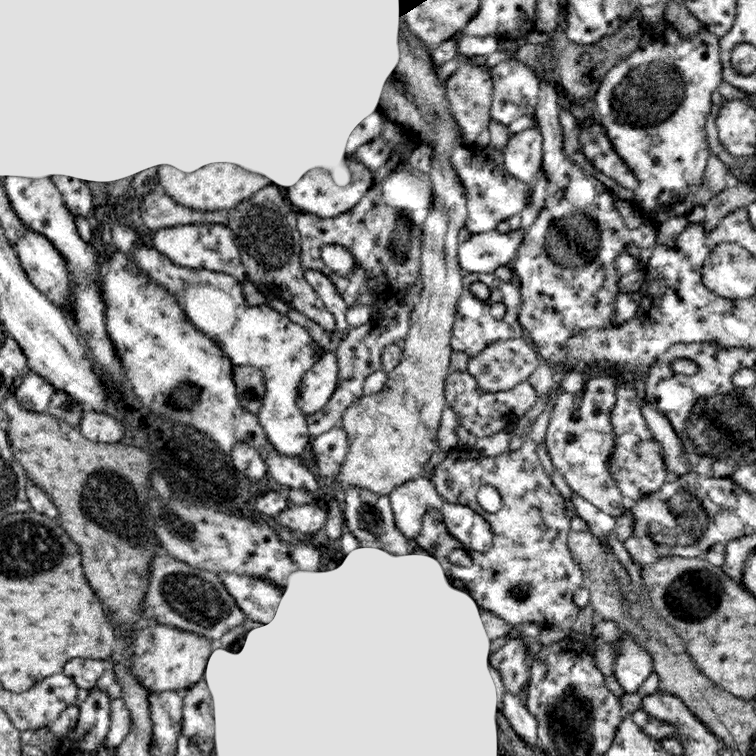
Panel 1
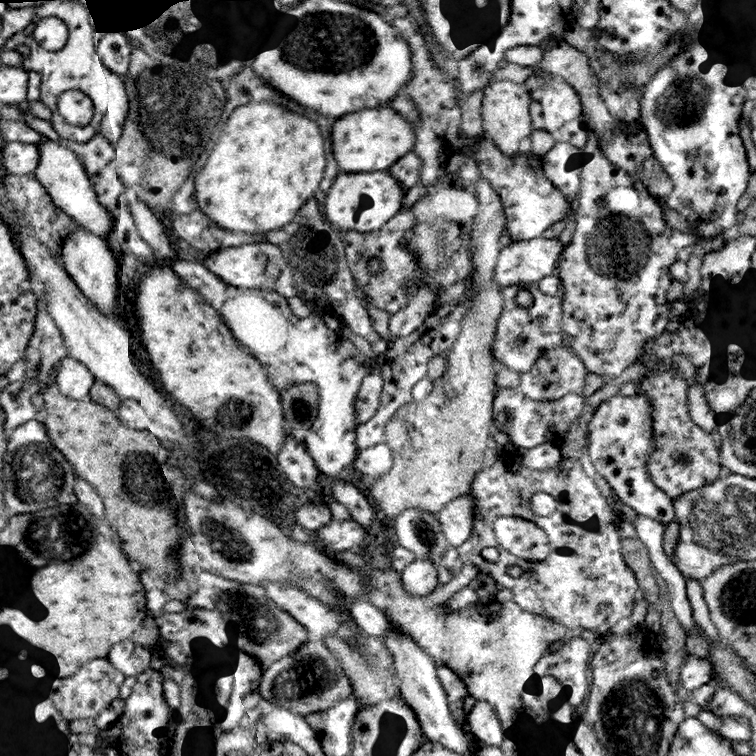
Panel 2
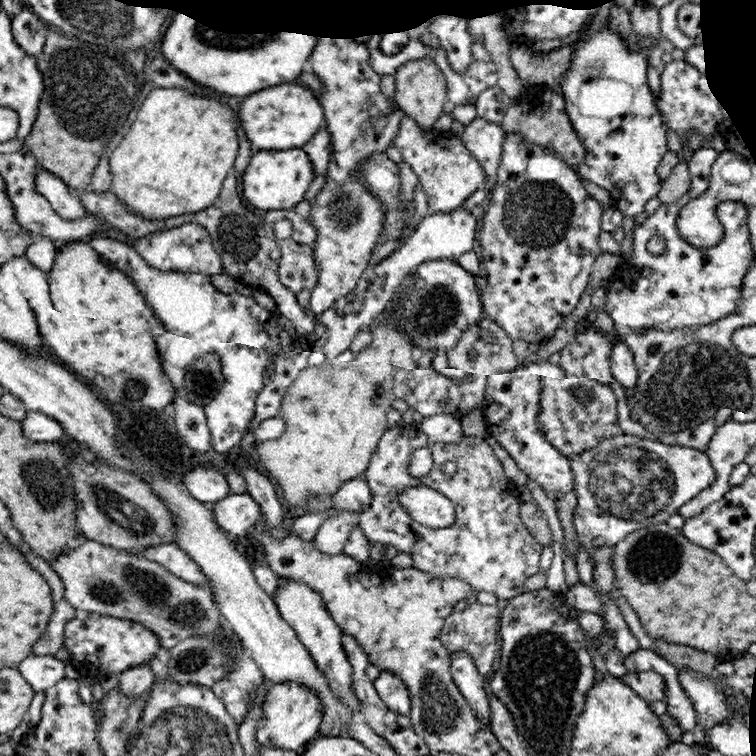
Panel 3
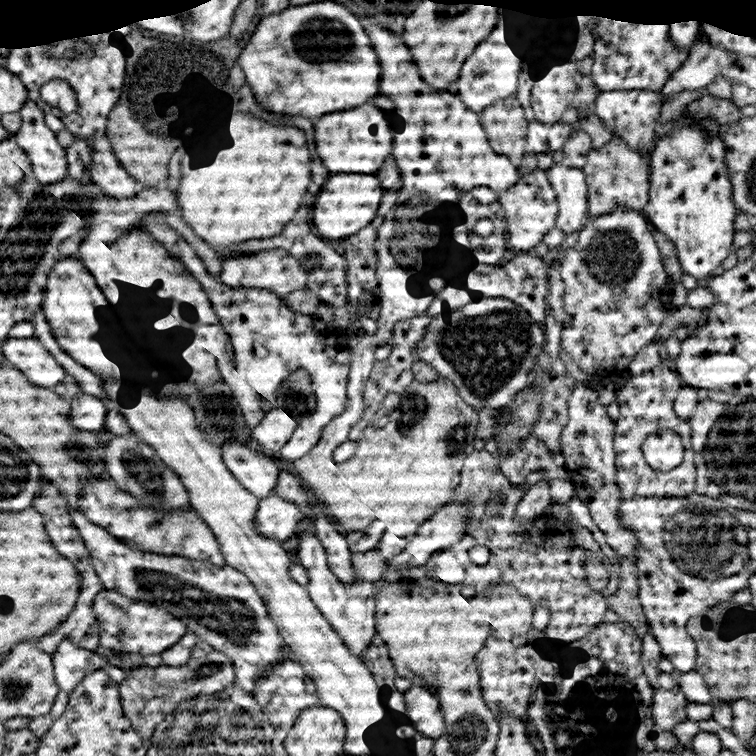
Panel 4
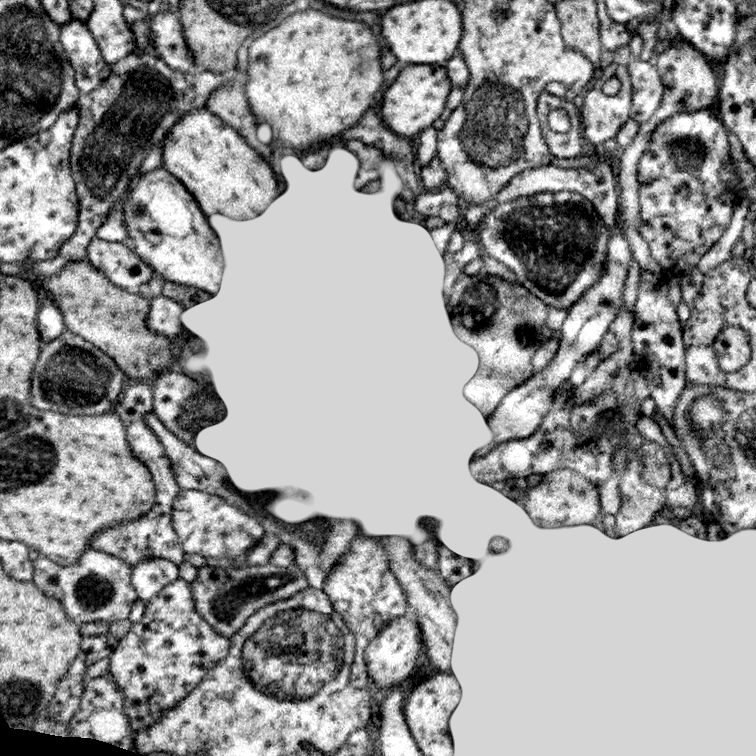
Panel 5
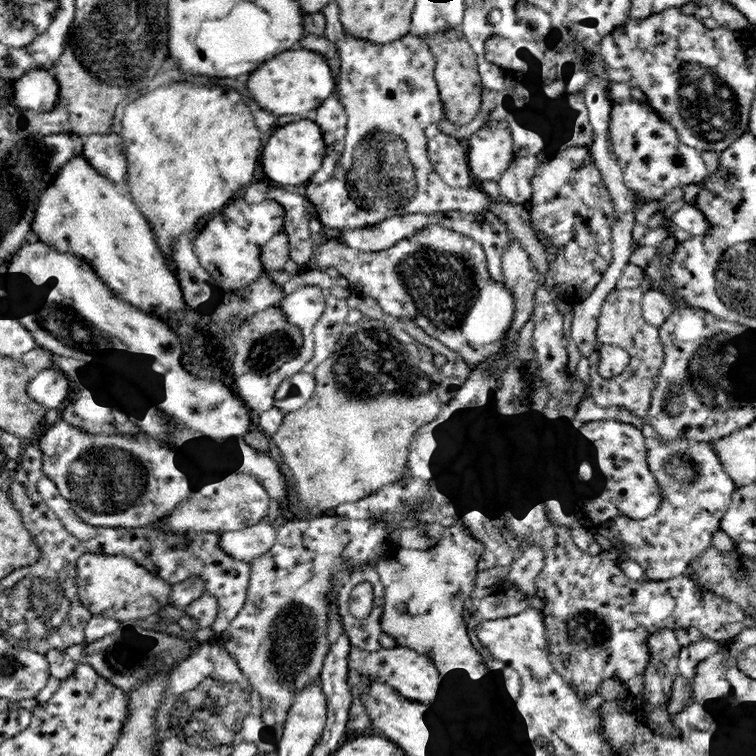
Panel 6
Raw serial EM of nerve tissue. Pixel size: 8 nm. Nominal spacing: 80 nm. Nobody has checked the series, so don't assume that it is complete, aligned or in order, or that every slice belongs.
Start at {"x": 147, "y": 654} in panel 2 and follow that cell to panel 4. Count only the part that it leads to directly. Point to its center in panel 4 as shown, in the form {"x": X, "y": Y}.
{"x": 70, "y": 664}

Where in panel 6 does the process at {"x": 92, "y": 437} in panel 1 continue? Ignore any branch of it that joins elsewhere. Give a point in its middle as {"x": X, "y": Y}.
{"x": 50, "y": 388}

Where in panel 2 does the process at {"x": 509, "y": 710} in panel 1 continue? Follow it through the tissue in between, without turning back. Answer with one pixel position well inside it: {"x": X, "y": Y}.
{"x": 583, "y": 739}

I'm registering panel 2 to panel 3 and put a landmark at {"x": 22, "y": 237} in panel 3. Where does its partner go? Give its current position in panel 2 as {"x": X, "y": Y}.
{"x": 95, "y": 220}

